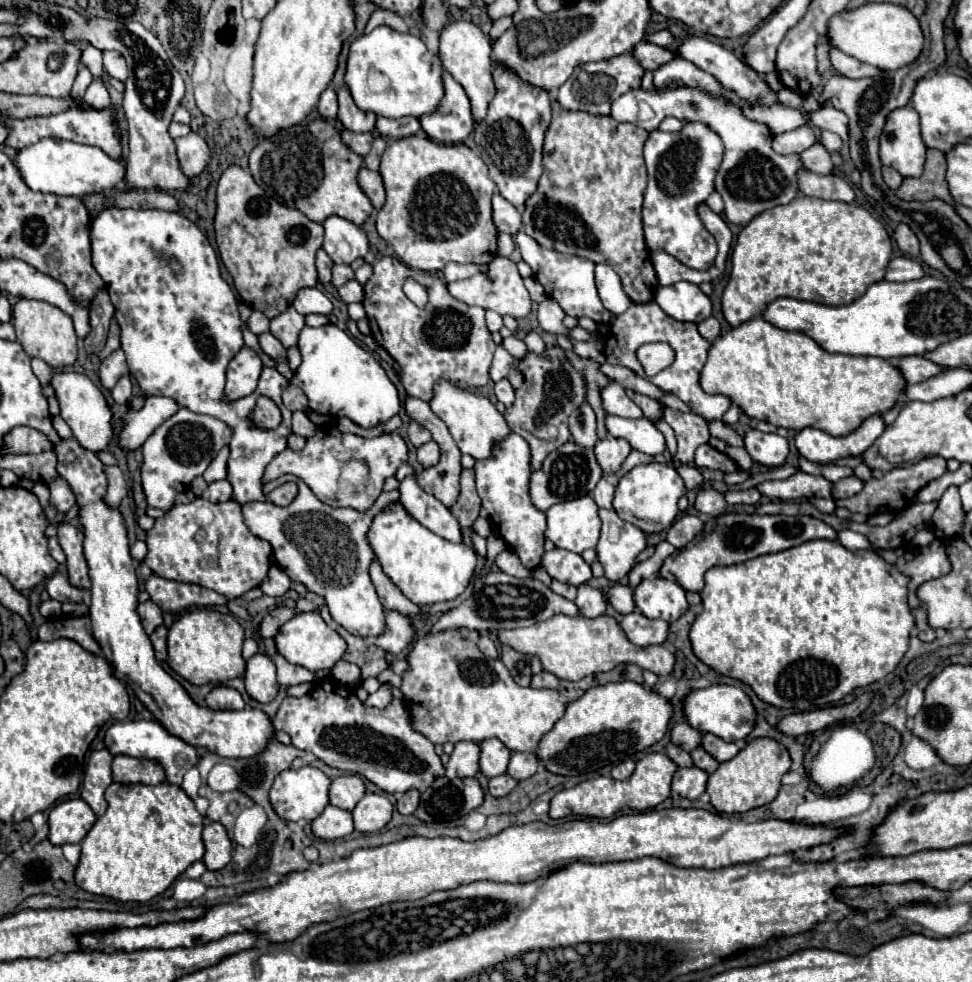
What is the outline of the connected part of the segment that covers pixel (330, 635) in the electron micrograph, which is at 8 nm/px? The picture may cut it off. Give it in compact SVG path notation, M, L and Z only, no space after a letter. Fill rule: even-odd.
M317 611L311 613L297 613L291 621L281 625L279 633L275 635L275 645L277 651L293 665L301 665L309 671L321 671L321 669L331 669L345 653L347 645L345 641L321 619Z

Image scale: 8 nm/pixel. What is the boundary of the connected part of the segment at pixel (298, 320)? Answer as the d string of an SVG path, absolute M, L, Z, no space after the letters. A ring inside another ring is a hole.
M289 307L279 317L271 319L271 333L281 341L285 349L297 345L299 331L305 327L305 317L295 311L295 307Z

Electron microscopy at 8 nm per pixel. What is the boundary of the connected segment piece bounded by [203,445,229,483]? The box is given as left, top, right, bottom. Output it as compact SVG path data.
M225 445L225 447L217 453L217 457L211 461L211 465L207 467L207 471L203 473L203 479L205 479L207 483L225 479L225 477L227 477L227 459L229 459L229 447Z

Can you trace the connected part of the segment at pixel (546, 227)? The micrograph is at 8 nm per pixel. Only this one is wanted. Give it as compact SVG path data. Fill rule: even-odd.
M551 99L551 125L543 143L543 175L537 191L527 199L523 211L523 229L539 245L565 255L607 263L621 277L623 291L633 303L649 303L657 291L657 277L643 241L641 205L647 189L647 169L643 161L643 143L649 133L631 123L619 123L611 115L591 115L585 111L565 111L557 99Z

